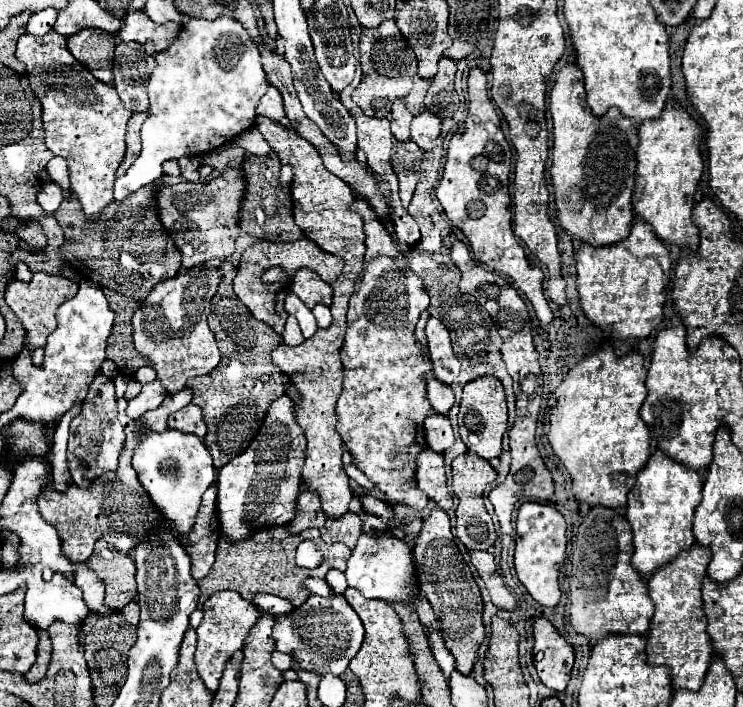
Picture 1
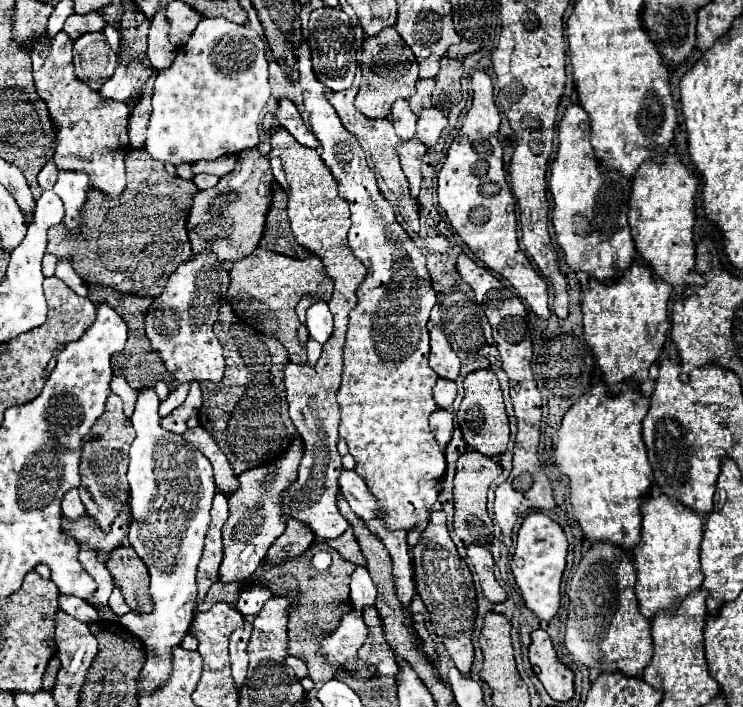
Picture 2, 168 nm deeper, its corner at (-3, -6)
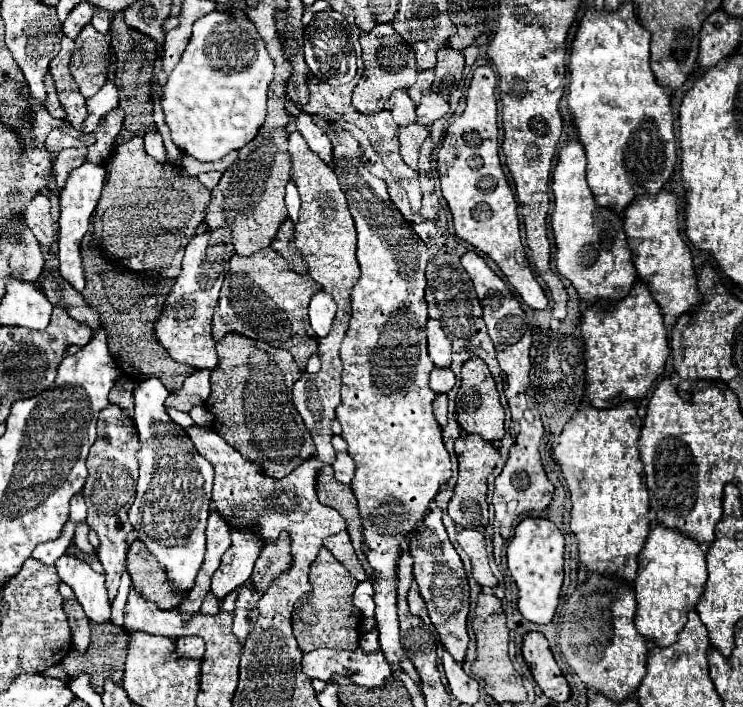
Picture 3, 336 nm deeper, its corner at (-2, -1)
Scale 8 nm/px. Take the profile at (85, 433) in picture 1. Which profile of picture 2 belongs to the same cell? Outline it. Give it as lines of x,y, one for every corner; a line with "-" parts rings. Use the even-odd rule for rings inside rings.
109,395
105,403
105,413
97,419
89,435
83,437
83,461
81,461
81,485
79,495
87,509
87,515
99,523
101,529
109,531
111,523
119,517
123,505
129,501
129,483
127,483
127,453
133,443
133,425
123,413
123,403
117,395

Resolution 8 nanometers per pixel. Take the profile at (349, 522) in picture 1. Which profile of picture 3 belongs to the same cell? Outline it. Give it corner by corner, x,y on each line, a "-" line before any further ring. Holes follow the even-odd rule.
346,530
334,534
334,536
328,536
324,540
324,546
336,556
336,560
340,560
344,564
344,568
350,570
350,574
358,580
358,582
364,582
368,576
360,564
360,560
356,558
356,552
352,548
352,542
350,542
350,536

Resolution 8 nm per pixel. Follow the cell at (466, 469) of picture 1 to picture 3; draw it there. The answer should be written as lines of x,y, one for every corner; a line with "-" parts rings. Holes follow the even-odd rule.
462,436
454,444
456,456
458,456
458,482
454,488
454,494
448,502
448,516
460,524
462,528
468,530
484,530
488,526
488,502
486,502
486,480
496,468
496,462
500,460
498,450
490,444
484,442
480,436

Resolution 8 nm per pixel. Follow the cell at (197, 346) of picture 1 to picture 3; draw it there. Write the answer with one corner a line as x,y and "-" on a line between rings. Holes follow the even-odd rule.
228,230
200,232
186,246
182,270
174,280
174,286
164,302
164,308
158,320
154,322
158,342
180,364
188,364
196,370
200,368
214,370
218,366
218,356
212,340
212,314
214,314
214,306
218,302
218,294
220,294
224,274
228,270
228,262
232,254
234,250
232,250

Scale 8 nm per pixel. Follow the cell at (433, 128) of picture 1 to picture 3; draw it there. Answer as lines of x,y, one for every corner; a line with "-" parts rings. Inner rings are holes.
428,94
416,106
416,122
422,126
430,126
446,112
448,112
448,102
436,94

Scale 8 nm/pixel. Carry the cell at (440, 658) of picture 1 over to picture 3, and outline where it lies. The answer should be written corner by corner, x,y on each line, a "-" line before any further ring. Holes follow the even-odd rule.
416,582
410,586
410,594
408,594
408,604
410,604
410,610
412,610
412,614
420,614
420,610
424,608
424,600
422,600
422,596
418,594
418,586
416,586

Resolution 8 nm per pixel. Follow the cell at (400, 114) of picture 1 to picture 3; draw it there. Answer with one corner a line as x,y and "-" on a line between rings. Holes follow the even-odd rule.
394,90
388,98
388,106
386,106
392,116
394,116
394,122
398,126
410,126
414,124
416,120
416,106
410,102
410,96
406,90

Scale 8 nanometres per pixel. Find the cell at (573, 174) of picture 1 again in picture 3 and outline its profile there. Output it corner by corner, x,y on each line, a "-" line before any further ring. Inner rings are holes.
572,136
560,150
558,162
552,174
554,212
550,216
554,240
556,240
556,268
572,282
580,298
588,302
596,300
620,300
632,288
636,280
636,268
632,252
624,234
622,216
610,206
598,206
592,190
586,184
586,152
584,144

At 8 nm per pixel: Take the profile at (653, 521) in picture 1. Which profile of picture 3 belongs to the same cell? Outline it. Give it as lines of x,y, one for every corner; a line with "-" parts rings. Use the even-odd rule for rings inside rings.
660,522
650,528
646,544
638,554
638,574
634,580
636,594
636,630
658,646
670,646
676,642
678,632
686,624
688,606
696,606
706,582
706,554
694,538
672,530
-
672,614
678,614
670,618

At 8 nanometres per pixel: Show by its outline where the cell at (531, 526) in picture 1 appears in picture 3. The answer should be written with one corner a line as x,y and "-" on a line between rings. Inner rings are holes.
528,516
524,518
514,532
512,542
506,548
508,570
518,586
518,610
522,616
536,624
548,624
556,612
562,578
564,578
564,536
558,526
546,518

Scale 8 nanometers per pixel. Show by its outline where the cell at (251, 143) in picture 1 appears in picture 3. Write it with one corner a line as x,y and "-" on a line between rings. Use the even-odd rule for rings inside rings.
288,180
288,184
286,184
286,208
288,208
288,216
292,220
296,220
298,208
300,208
300,196
298,196
298,188
292,184
292,180

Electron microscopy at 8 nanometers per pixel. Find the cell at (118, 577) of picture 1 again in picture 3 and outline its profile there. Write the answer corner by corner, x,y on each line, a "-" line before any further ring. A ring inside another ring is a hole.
132,542
128,548
126,570
132,578
132,588
146,600
156,602
160,610
172,610
182,602
182,596
172,594
172,588
166,586
164,570
156,558
152,558
142,542

